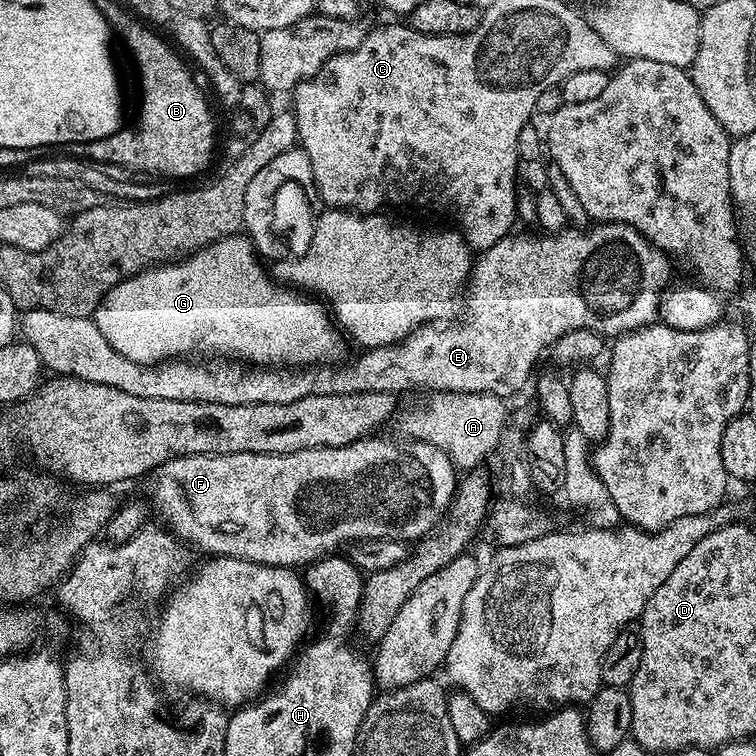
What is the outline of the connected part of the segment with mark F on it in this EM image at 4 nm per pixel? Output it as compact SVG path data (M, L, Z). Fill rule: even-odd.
M376 434L341 448L315 448L314 450L298 450L290 454L226 454L225 456L177 456L175 460L167 460L155 473L156 481L152 484L151 507L160 511L165 525L179 536L185 545L196 543L202 551L212 556L233 556L249 560L255 564L269 564L275 568L295 569L296 564L307 566L324 559L325 556L340 550L340 547L351 546L358 540L403 540L415 542L429 535L436 525L444 519L453 507L458 483L458 469L446 452L438 450L421 440L400 438L383 440L383 435Z

